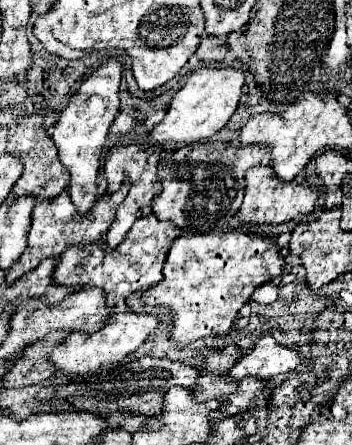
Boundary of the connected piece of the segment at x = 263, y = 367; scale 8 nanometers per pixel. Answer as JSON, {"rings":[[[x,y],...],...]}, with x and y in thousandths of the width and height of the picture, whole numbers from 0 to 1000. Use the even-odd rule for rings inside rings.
{"rings":[[[747,755],[702,796],[668,813],[662,827],[639,836],[639,845],[656,845],[668,854],[696,849],[696,845],[724,845],[736,854],[764,854],[798,836],[838,831],[855,818],[855,800],[787,773],[776,755]]]}

